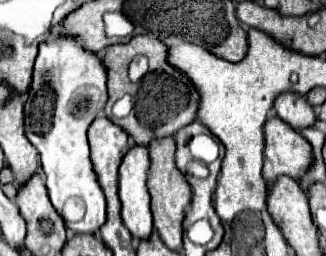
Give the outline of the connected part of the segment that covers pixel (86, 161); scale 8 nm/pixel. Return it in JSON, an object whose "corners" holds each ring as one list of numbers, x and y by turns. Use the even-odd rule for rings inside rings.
{"corners":[[53,38,51,42,43,42,39,46,39,56,35,60,35,70,33,70,33,82,31,82,29,98,25,102,25,132,31,144,39,150,41,168,47,176,45,182,55,210,63,216,65,226,77,234,95,234,99,226,105,222,105,196,97,182,97,174,89,158,89,142,87,142,87,128,107,102,105,82,107,82,107,70,101,58,93,52,83,50,77,40]]}

